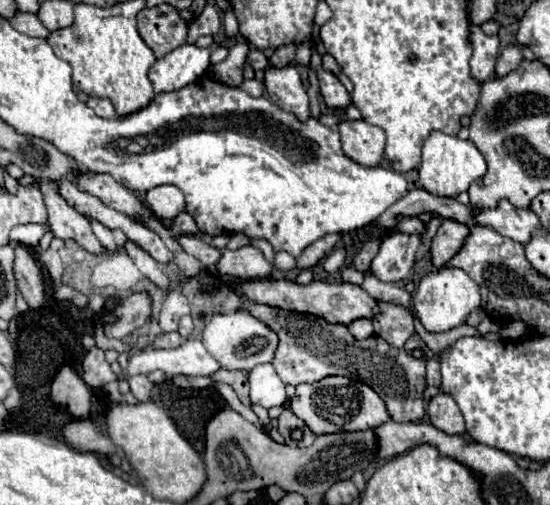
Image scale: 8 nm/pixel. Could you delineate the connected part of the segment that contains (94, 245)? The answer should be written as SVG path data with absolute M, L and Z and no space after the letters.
M24 175L18 183L27 186L32 183L40 185L40 191L44 193L44 205L48 209L48 225L58 239L74 239L78 245L82 245L86 251L98 255L104 251L100 241L94 237L92 227L84 215L80 215L76 209L72 209L64 197L58 193L58 183L38 177Z

